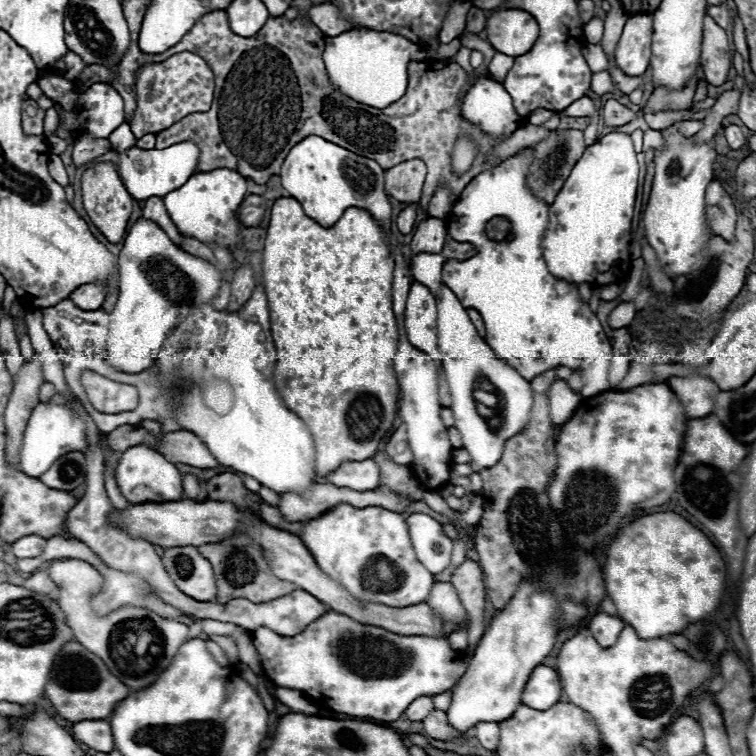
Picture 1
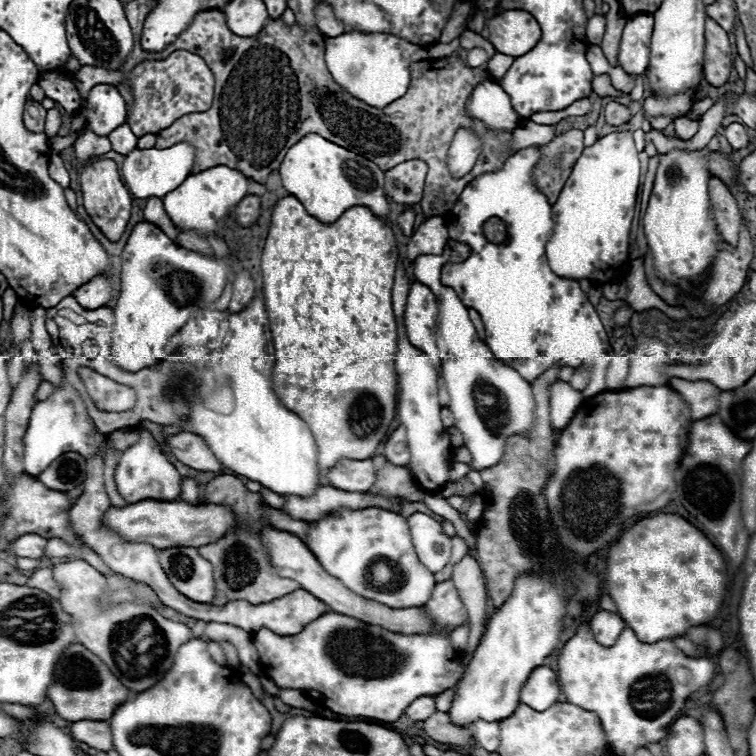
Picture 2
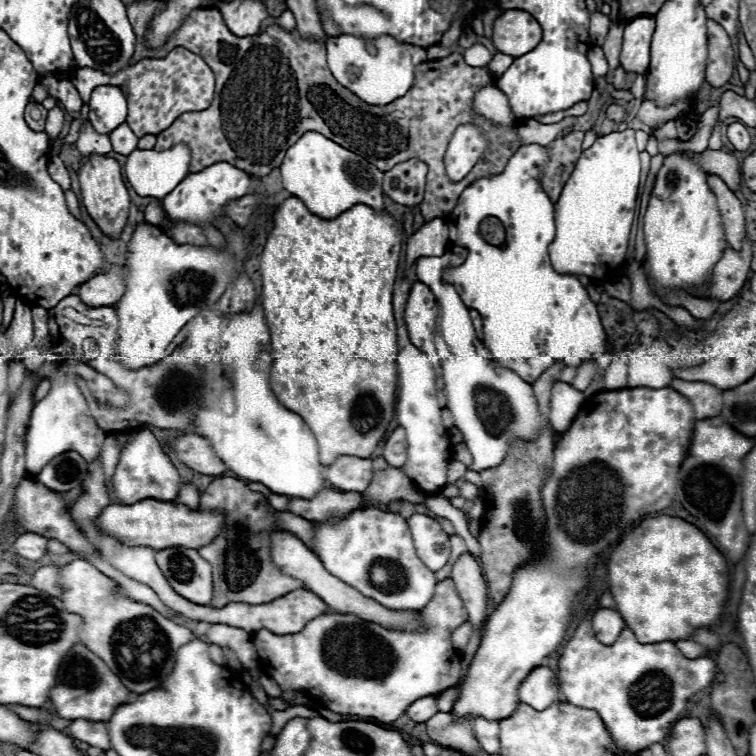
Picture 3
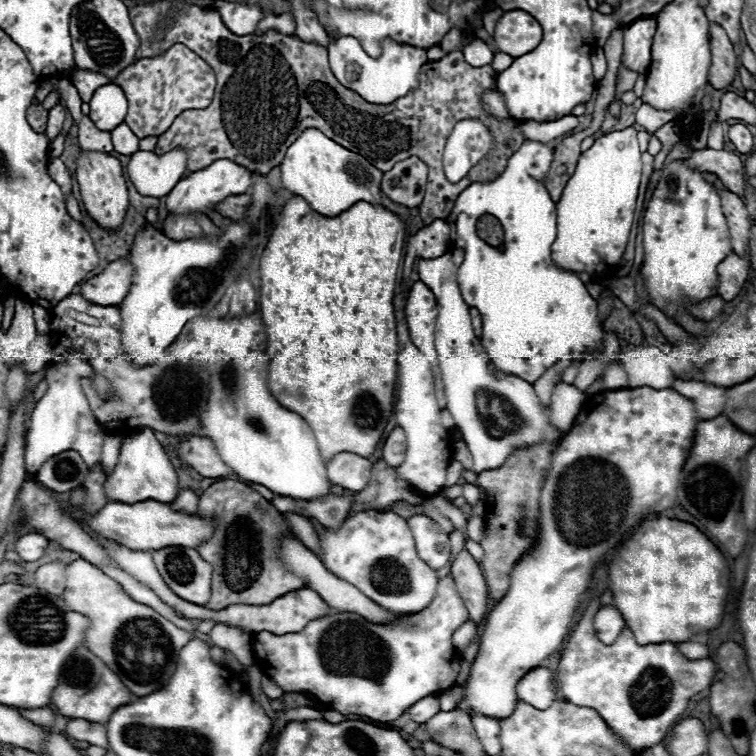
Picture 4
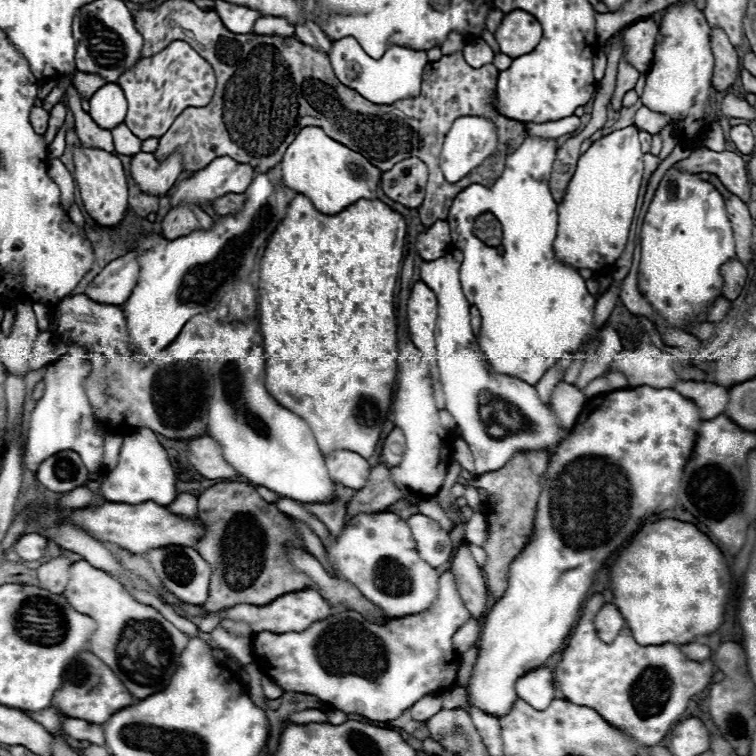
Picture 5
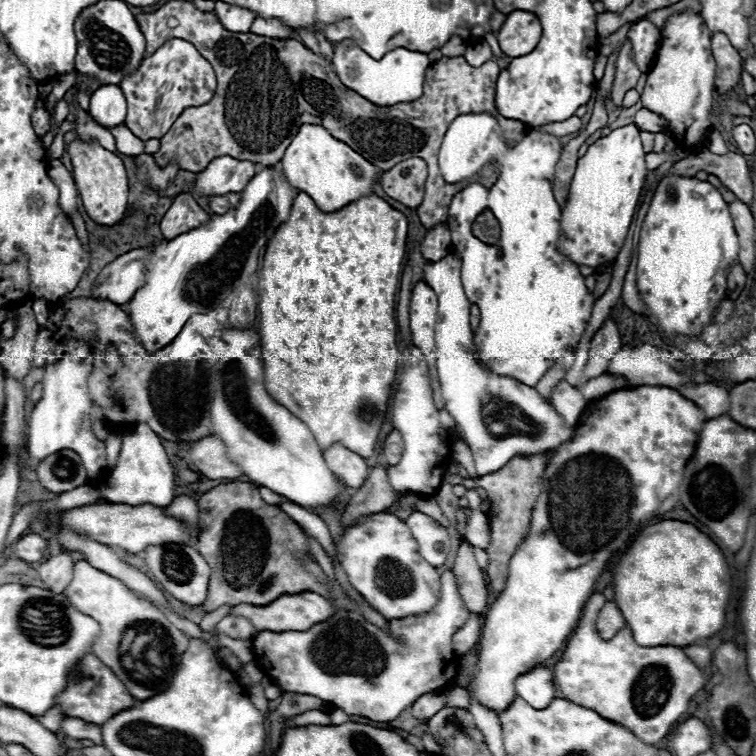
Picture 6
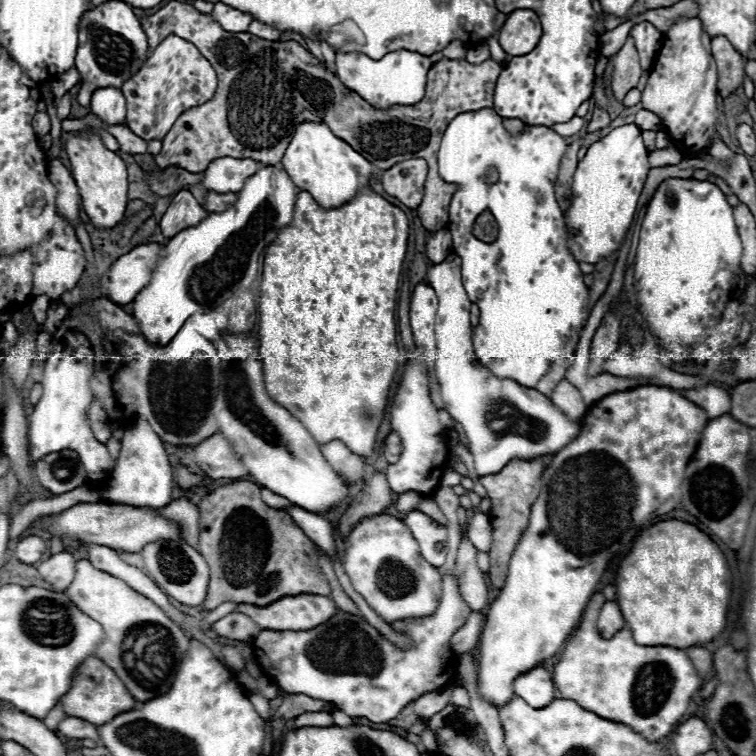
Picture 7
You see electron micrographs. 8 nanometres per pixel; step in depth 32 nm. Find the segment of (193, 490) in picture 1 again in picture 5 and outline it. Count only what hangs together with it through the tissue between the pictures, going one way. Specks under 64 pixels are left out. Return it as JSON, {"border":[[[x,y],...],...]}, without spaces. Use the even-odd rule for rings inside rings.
{"border":[[[184,492],[184,494],[180,494],[180,496],[168,506],[168,510],[170,510],[172,514],[176,514],[176,516],[182,516],[182,518],[188,518],[188,520],[196,520],[196,516],[198,516],[196,504],[198,504],[196,498],[194,498],[192,494]]]}

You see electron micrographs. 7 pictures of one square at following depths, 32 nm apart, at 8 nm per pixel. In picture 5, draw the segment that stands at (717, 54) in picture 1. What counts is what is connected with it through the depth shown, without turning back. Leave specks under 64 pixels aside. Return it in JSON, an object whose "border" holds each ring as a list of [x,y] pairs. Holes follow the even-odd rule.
{"border":[[[712,30],[712,54],[714,54],[714,76],[712,86],[718,92],[728,90],[740,76],[740,56],[730,44],[728,36],[722,30]]]}

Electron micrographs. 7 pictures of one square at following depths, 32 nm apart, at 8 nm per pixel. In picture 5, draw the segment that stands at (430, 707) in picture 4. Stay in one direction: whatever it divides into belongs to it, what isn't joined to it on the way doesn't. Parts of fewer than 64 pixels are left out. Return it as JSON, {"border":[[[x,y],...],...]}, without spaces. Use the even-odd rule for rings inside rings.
{"border":[[[428,694],[424,698],[420,698],[412,708],[410,714],[414,720],[418,722],[426,722],[428,718],[432,718],[436,712],[442,710],[442,698],[438,694]]]}

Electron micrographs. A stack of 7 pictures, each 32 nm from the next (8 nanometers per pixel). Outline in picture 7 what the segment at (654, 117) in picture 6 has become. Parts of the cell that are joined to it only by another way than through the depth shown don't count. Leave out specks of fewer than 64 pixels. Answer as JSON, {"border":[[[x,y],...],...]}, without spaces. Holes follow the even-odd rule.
{"border":[[[640,110],[636,114],[636,126],[640,126],[642,130],[662,130],[662,122],[660,118],[656,118],[656,114],[648,112],[648,110]]]}

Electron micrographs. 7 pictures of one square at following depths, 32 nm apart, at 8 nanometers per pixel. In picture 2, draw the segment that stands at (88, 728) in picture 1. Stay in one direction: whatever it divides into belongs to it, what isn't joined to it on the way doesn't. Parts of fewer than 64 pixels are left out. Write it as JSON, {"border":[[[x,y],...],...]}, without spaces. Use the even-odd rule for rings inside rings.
{"border":[[[78,720],[78,722],[72,722],[70,734],[72,734],[72,738],[86,742],[90,748],[96,748],[102,752],[112,750],[112,736],[110,736],[108,722]]]}

